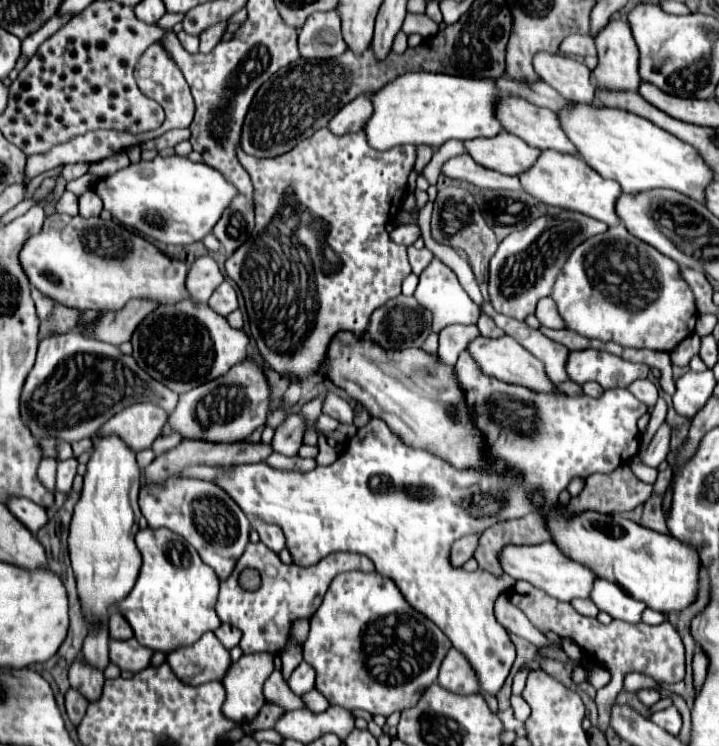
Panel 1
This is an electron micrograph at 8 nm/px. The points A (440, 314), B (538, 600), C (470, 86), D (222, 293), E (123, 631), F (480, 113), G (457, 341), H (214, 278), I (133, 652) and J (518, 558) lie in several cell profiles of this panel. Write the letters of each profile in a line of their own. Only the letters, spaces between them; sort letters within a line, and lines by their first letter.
A
B
C F
D
E
G
H
I
J

